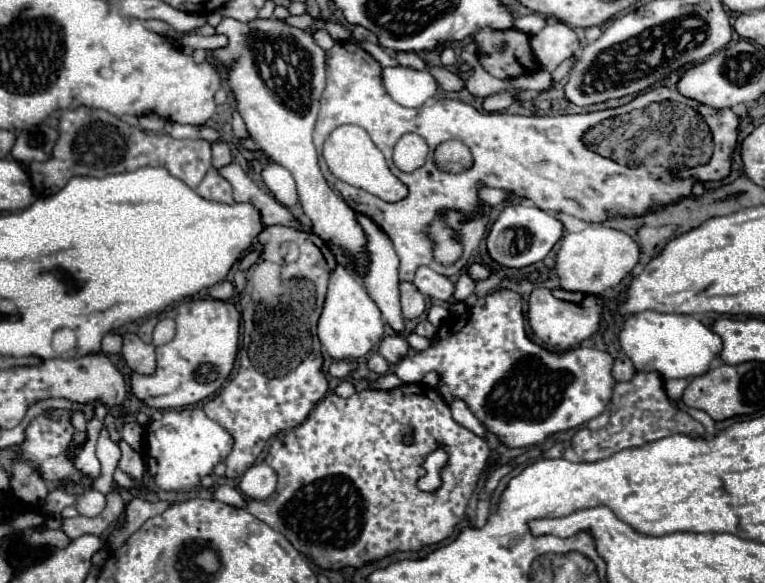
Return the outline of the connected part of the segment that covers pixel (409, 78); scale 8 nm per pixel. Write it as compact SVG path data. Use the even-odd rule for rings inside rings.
M405 66L383 68L383 84L389 96L407 108L423 106L429 98L435 96L437 90L437 82L427 70L419 72Z

